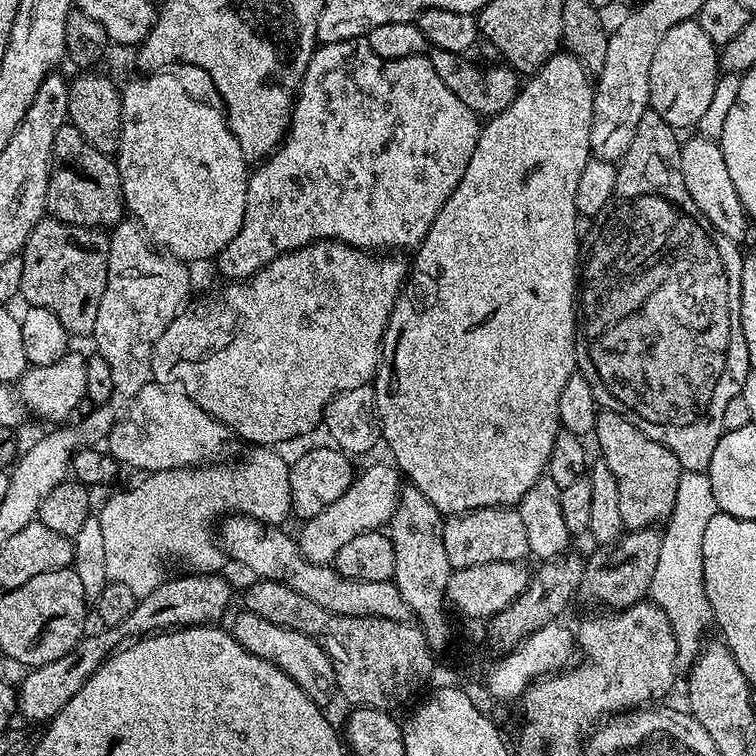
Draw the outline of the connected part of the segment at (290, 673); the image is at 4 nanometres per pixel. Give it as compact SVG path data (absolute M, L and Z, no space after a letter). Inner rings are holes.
M240 610L240 613L233 618L230 631L238 646L278 666L278 670L282 670L286 678L293 680L315 704L328 706L332 699L337 699L334 662L328 657L326 650L318 646L318 642L314 642L314 638L306 638L306 634L298 634L298 630L290 630L286 626L266 622L266 618L261 618L258 614L247 610Z

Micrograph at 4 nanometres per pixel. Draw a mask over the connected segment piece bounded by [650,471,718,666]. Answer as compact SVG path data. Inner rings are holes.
M681 471L676 505L660 537L658 566L654 570L650 593L651 603L663 610L666 618L670 618L670 626L676 639L676 662L680 666L691 666L694 663L705 643L704 631L708 624L710 628L713 623L712 607L706 598L704 585L702 534L706 534L706 522L710 522L710 518L717 512L714 490L710 486L707 472Z

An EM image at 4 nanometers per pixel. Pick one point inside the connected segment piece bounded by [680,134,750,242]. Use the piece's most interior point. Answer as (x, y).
(703, 169)

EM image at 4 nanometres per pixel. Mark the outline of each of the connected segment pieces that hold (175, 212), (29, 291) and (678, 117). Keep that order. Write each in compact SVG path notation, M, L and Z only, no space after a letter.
M175 71L140 74L137 75L137 80L123 85L120 93L120 149L114 153L114 159L124 191L124 207L144 229L153 245L167 255L175 256L177 260L211 261L236 237L238 230L242 230L250 161L242 154L238 138L234 138L234 134L228 129L223 111L219 107L211 108L210 105L195 100L172 72Z
M55 218L40 220L20 253L23 303L50 310L66 326L69 337L91 337L94 322L98 322L98 305L106 290L108 242L109 237L95 228L74 226Z
M699 19L678 22L678 26L666 30L666 38L658 42L658 50L654 50L654 62L650 62L648 102L651 111L656 112L658 118L662 118L662 122L671 128L695 129L714 99L714 86L720 81L721 75L718 46L710 42Z

